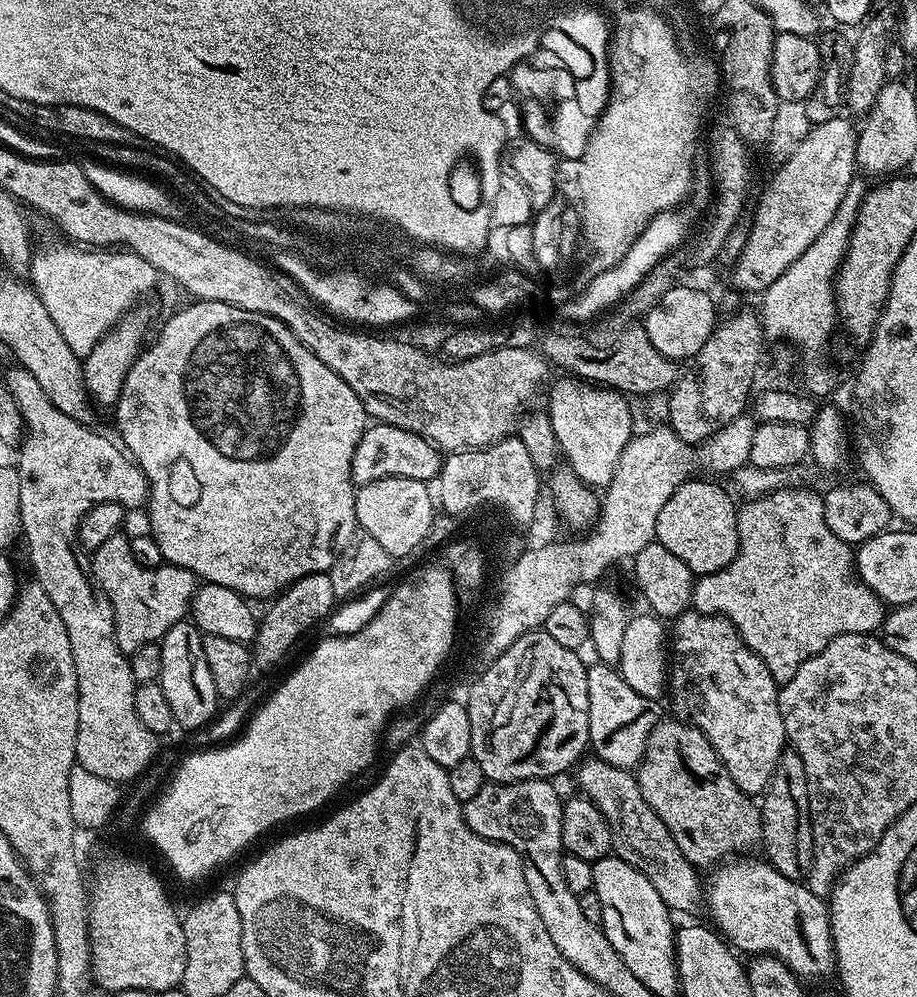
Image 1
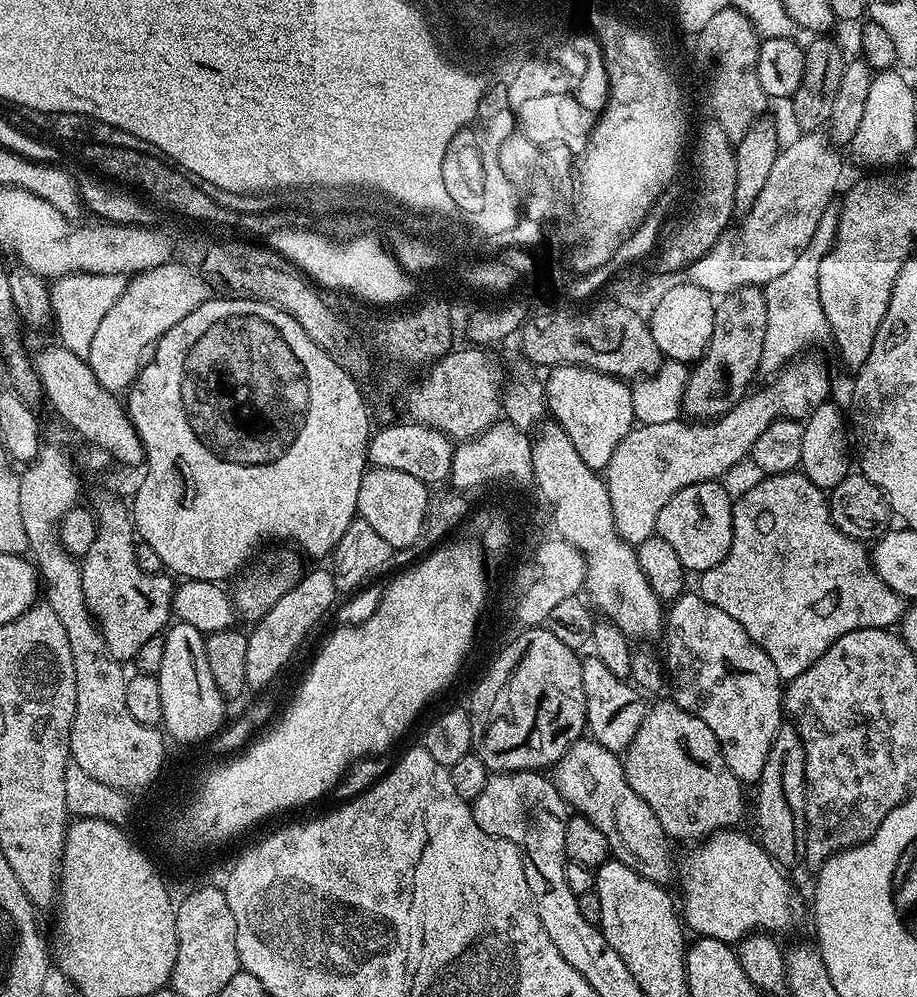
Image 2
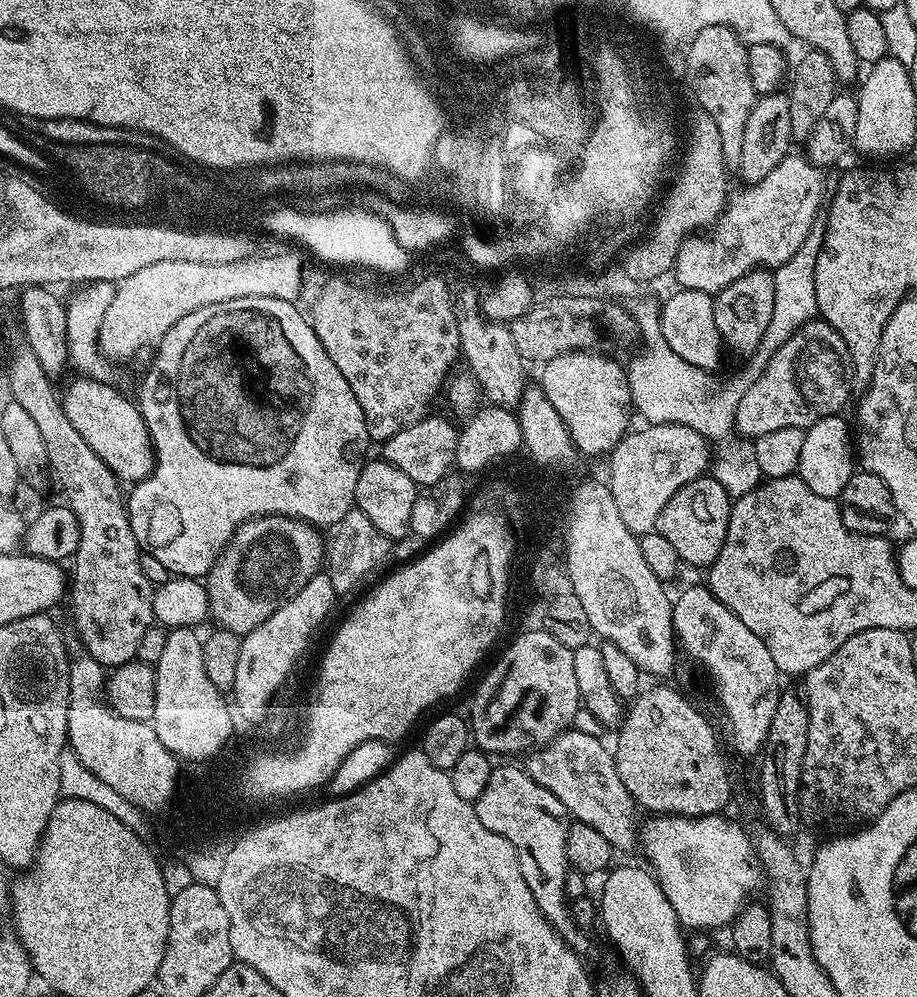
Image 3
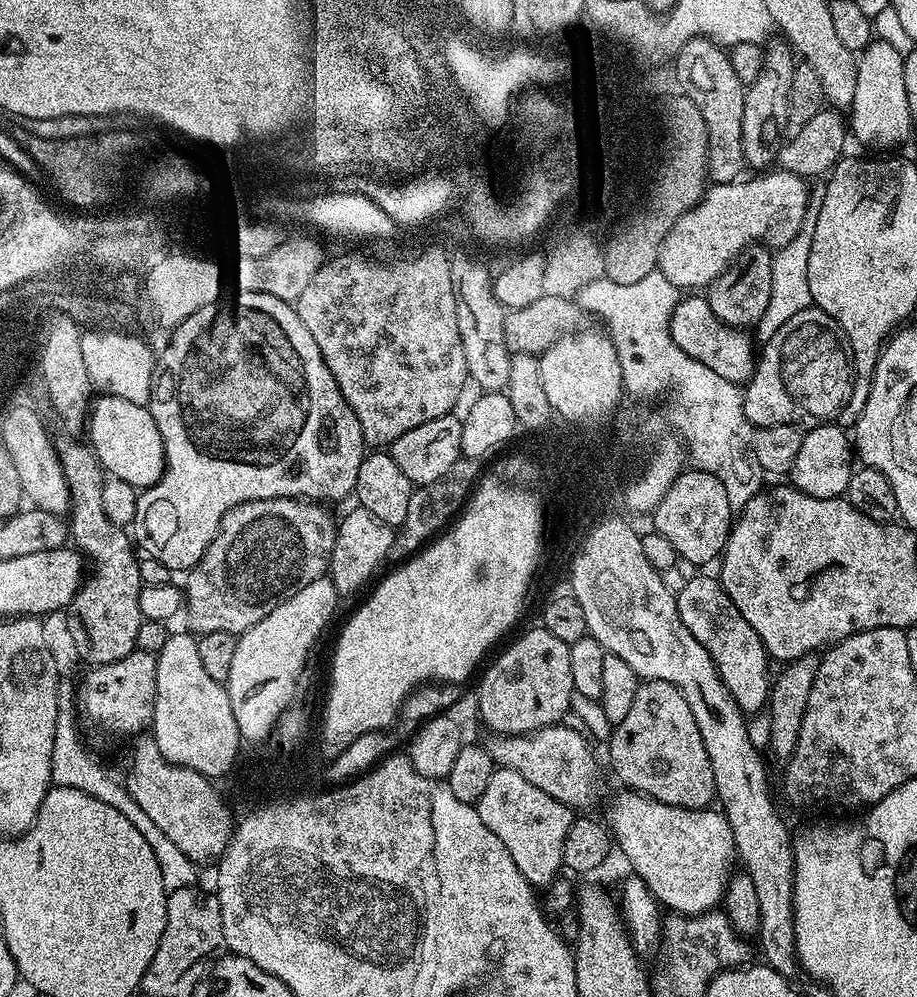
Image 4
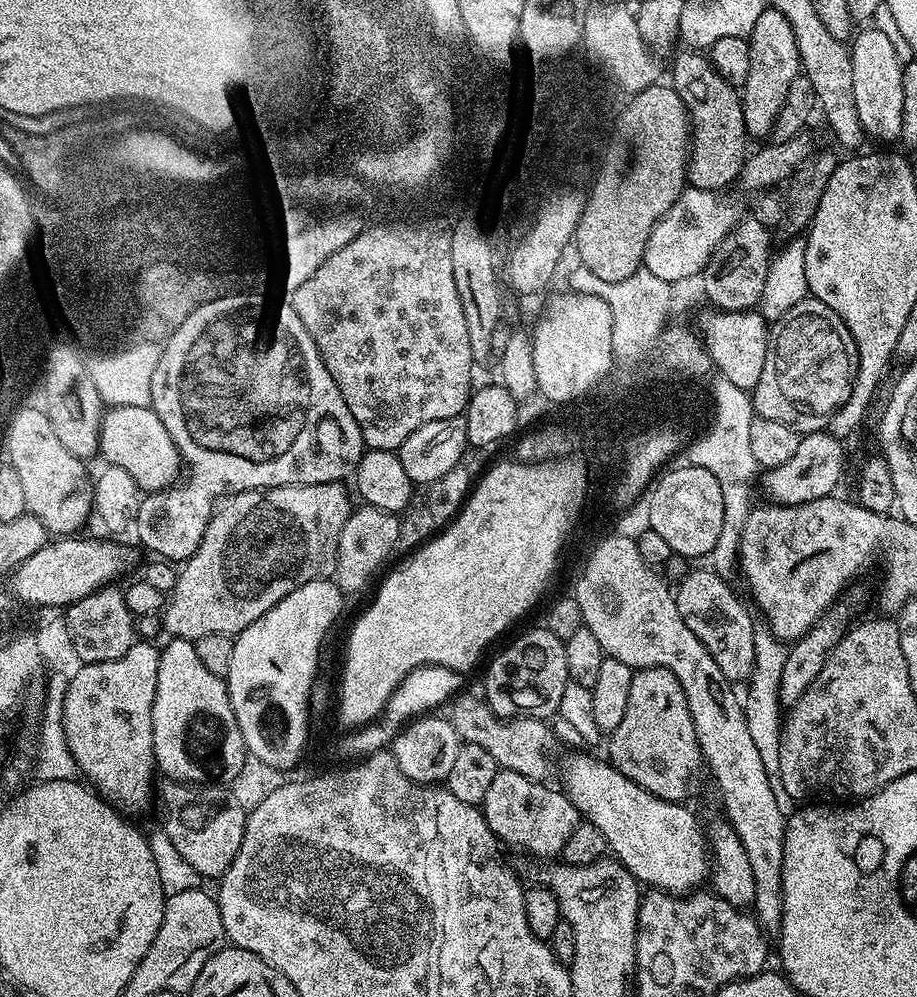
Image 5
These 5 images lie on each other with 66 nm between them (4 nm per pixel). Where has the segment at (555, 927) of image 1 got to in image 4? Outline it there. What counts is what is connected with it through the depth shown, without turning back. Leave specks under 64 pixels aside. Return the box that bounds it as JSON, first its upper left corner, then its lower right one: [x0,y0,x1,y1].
[475,767,574,870]

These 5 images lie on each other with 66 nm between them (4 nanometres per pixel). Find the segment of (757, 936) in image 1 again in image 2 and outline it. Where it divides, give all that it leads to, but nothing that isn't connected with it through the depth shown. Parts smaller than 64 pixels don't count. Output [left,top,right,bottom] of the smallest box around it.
[678,830,800,946]

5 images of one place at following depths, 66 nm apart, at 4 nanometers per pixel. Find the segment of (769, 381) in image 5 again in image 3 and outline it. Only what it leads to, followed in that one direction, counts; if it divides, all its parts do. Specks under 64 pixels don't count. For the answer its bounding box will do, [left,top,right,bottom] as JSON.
[736,318,850,438]

